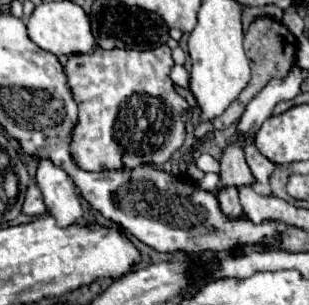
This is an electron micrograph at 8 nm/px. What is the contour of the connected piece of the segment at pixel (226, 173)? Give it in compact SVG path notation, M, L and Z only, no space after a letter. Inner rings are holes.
M229 140L221 152L219 164L221 164L221 184L223 186L245 186L245 184L255 182L251 170L247 168L243 148L239 148L239 144L231 144Z

